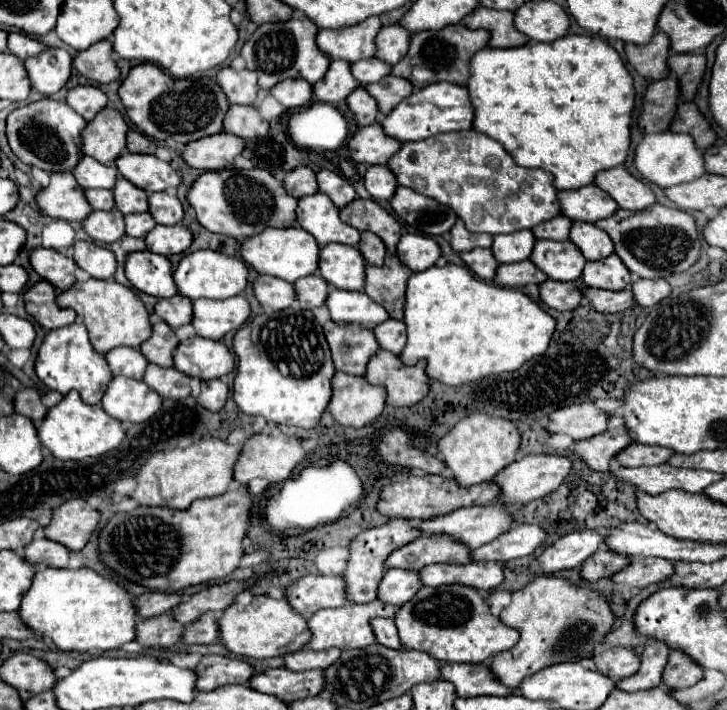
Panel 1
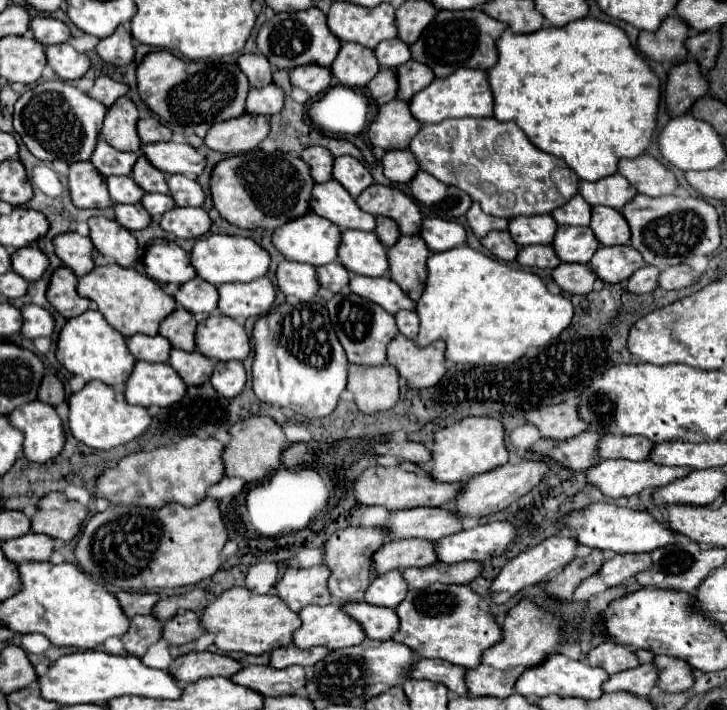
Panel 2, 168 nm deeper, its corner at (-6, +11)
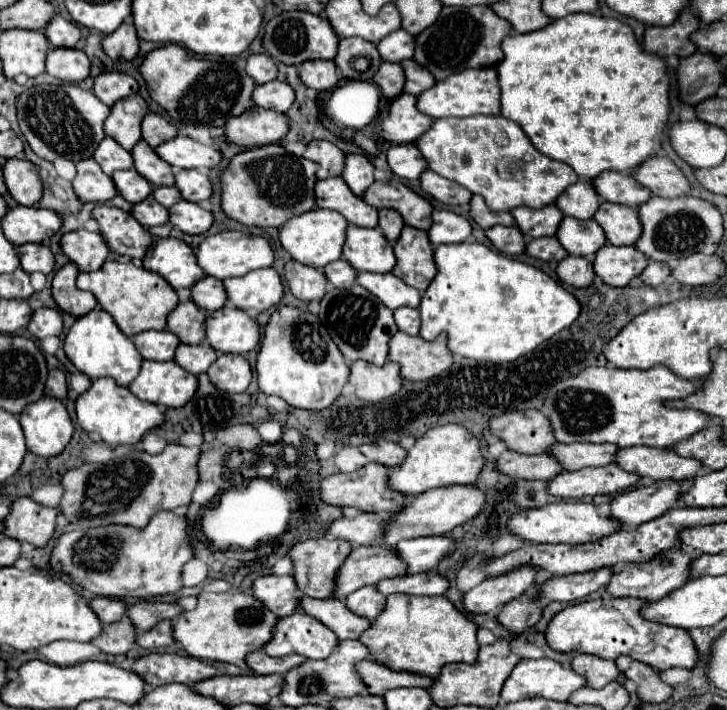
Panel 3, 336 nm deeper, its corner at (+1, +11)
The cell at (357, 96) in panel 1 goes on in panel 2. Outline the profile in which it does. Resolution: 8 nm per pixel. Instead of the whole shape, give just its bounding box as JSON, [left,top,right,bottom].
[368,68,398,106]

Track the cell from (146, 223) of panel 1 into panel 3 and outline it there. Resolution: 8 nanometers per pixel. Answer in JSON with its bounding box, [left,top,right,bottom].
[151,186,181,208]

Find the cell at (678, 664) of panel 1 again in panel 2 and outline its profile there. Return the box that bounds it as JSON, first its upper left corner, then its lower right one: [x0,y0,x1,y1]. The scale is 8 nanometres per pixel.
[652,656,694,694]

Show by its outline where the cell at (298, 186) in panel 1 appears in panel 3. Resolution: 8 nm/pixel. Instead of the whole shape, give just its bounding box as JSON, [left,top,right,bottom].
[303,140,345,180]

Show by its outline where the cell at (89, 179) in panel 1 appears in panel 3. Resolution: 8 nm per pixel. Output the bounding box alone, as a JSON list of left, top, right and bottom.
[93,138,133,174]

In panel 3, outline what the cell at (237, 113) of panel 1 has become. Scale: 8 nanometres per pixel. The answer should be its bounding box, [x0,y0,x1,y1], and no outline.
[253,80,295,112]

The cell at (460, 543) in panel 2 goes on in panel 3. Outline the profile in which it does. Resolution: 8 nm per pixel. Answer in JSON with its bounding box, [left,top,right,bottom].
[399,536,457,574]

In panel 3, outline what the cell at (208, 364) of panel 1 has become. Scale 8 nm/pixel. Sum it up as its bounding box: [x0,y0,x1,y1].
[205,304,259,354]

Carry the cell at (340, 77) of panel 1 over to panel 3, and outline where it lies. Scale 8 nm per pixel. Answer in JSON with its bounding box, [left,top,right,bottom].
[333,38,381,82]

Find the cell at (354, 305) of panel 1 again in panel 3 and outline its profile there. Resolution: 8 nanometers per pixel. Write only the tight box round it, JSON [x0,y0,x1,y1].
[357,272,421,310]

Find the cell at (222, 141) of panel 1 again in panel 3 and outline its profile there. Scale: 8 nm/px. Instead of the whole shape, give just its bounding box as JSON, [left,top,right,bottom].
[225,108,289,148]

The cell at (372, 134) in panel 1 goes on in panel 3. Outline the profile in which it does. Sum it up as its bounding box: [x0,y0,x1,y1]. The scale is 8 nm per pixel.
[381,94,431,144]

